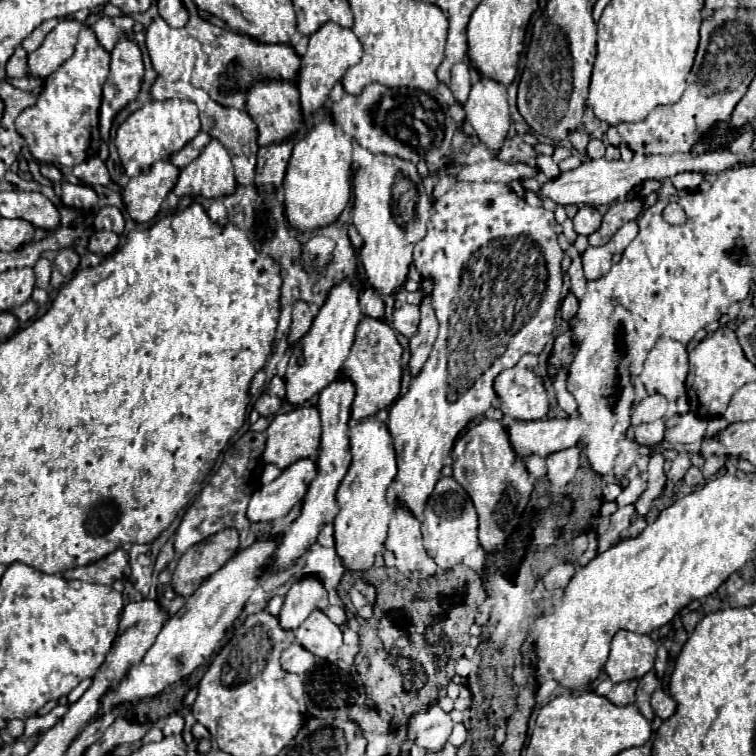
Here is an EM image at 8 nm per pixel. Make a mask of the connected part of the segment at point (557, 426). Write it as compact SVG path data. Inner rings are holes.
M579 416L513 420L509 424L509 442L521 454L549 456L579 442L585 422Z

